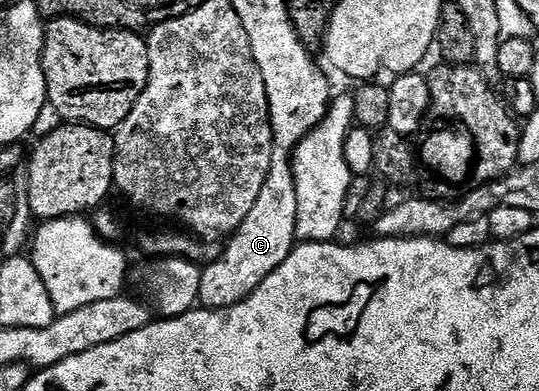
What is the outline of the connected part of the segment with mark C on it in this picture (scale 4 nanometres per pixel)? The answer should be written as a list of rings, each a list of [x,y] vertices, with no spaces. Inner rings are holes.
[[[295,184],[291,186],[263,186],[259,188],[259,196],[255,204],[251,204],[251,212],[247,212],[247,220],[239,224],[239,228],[224,243],[217,257],[201,270],[201,283],[197,301],[206,310],[222,310],[228,306],[239,304],[283,260],[297,242],[297,201],[295,200]]]

